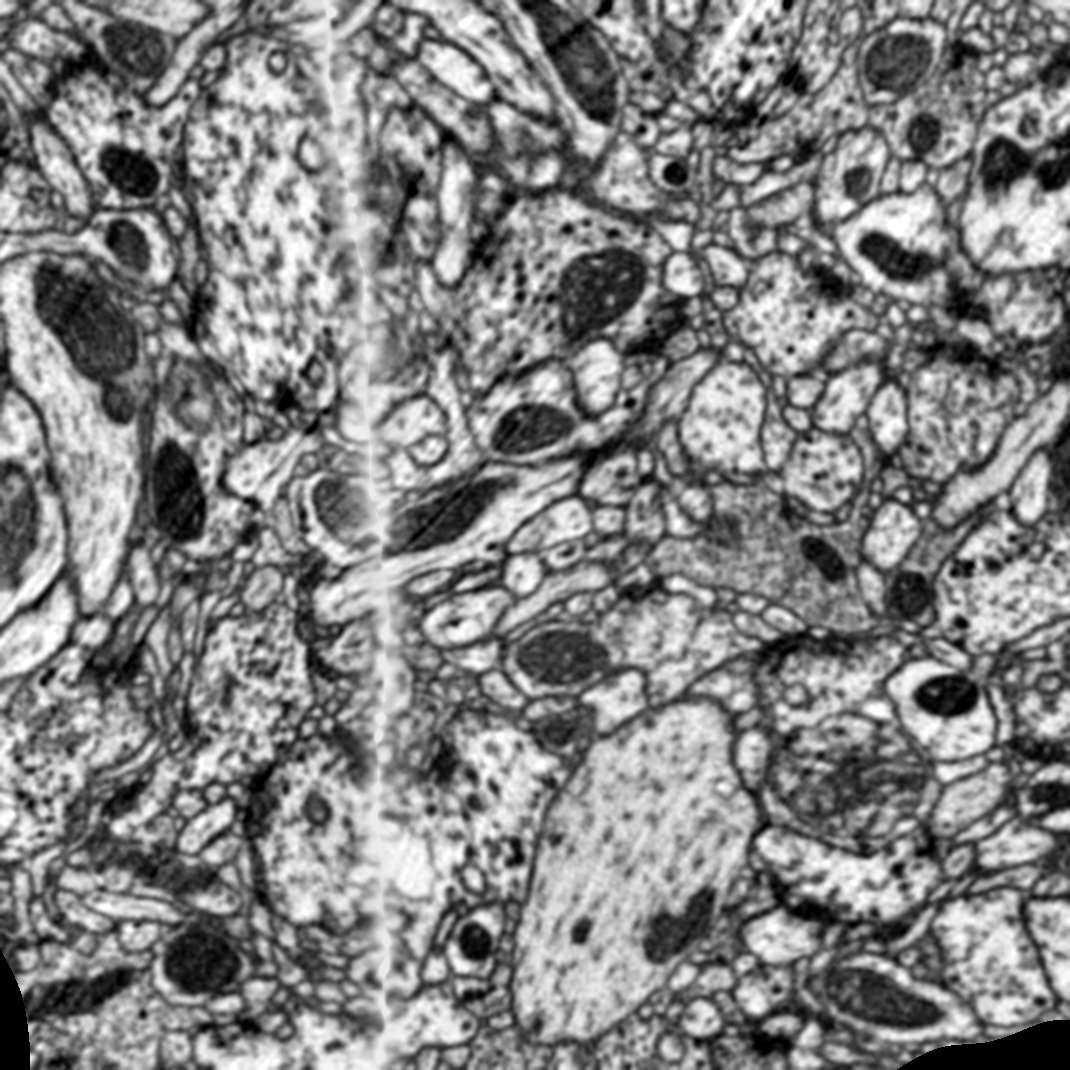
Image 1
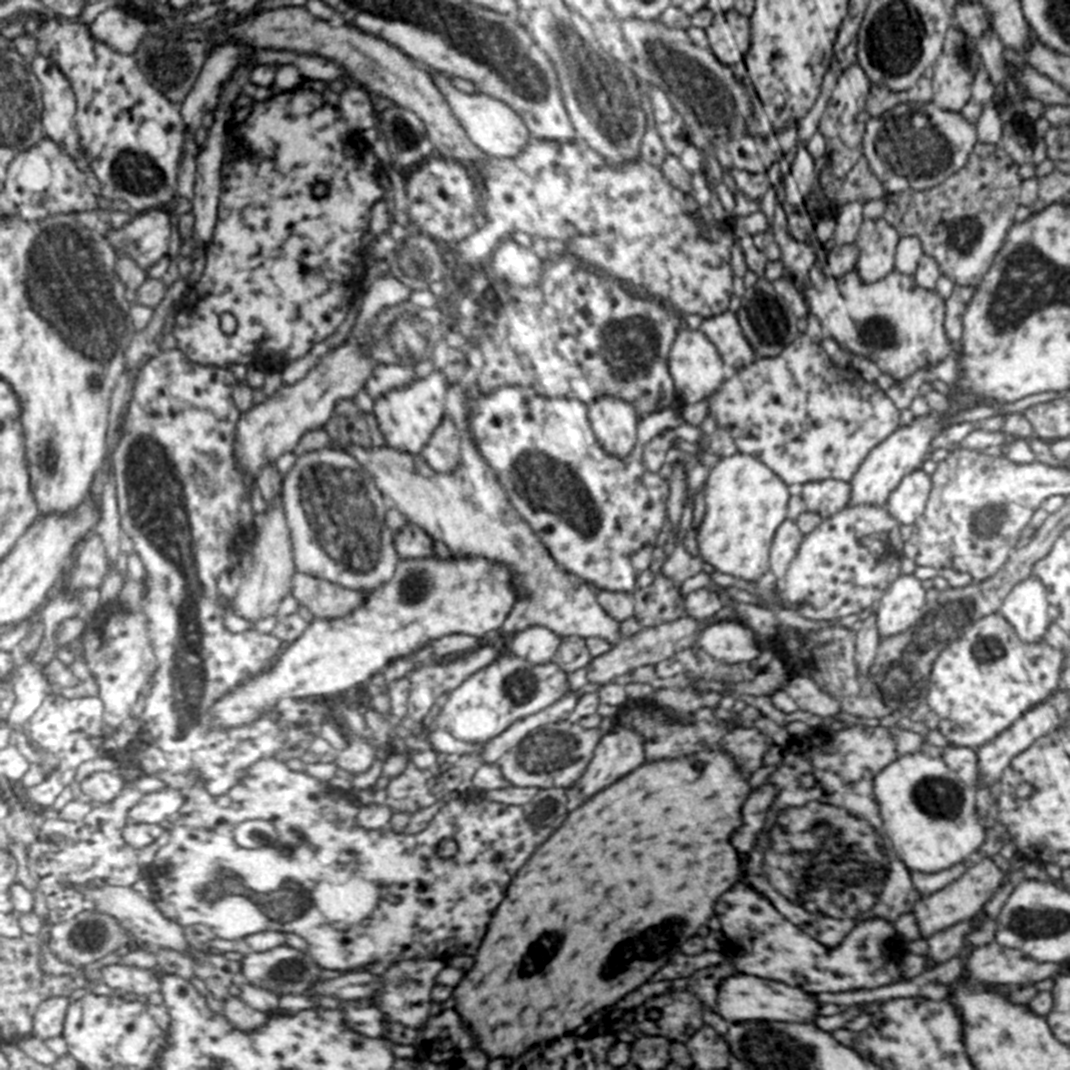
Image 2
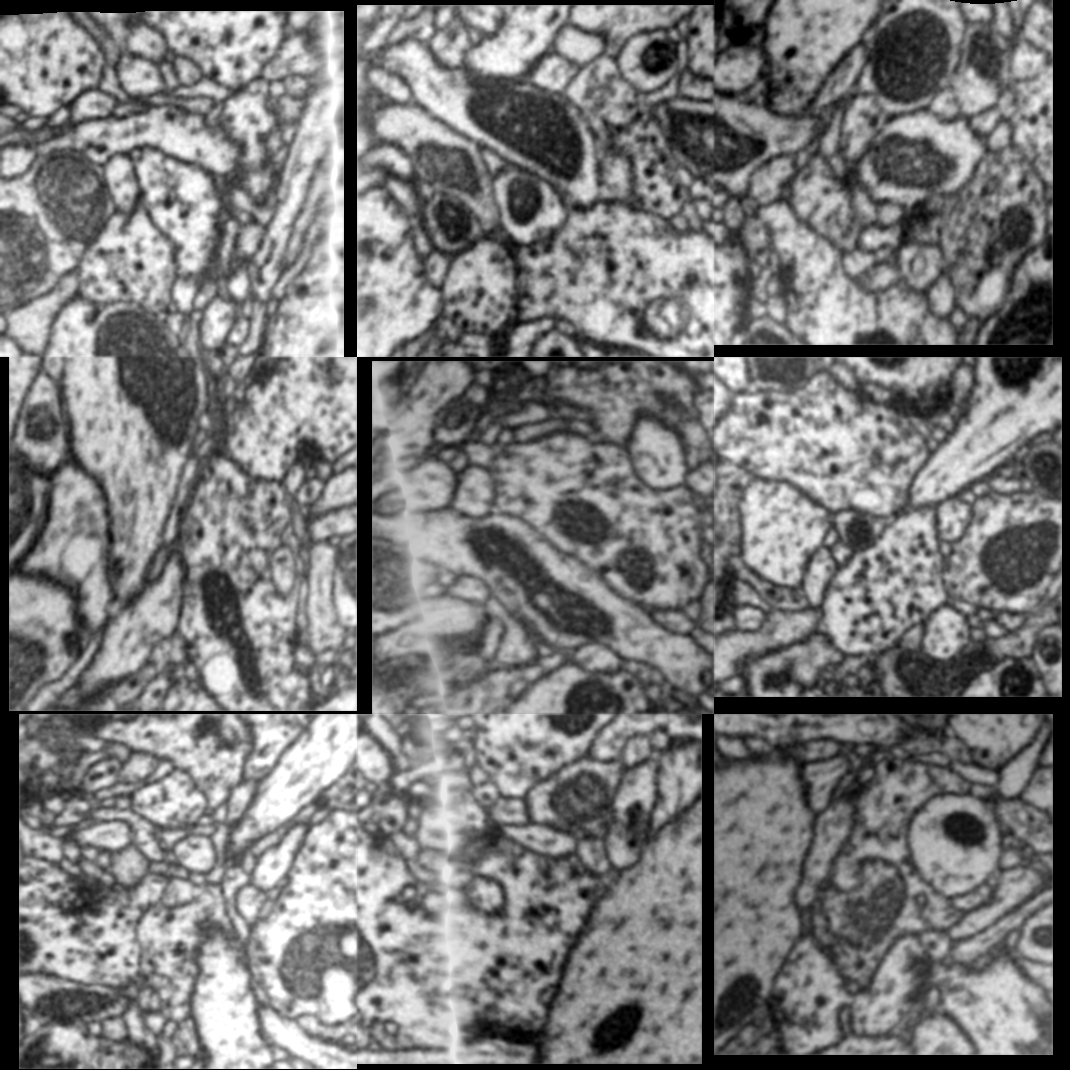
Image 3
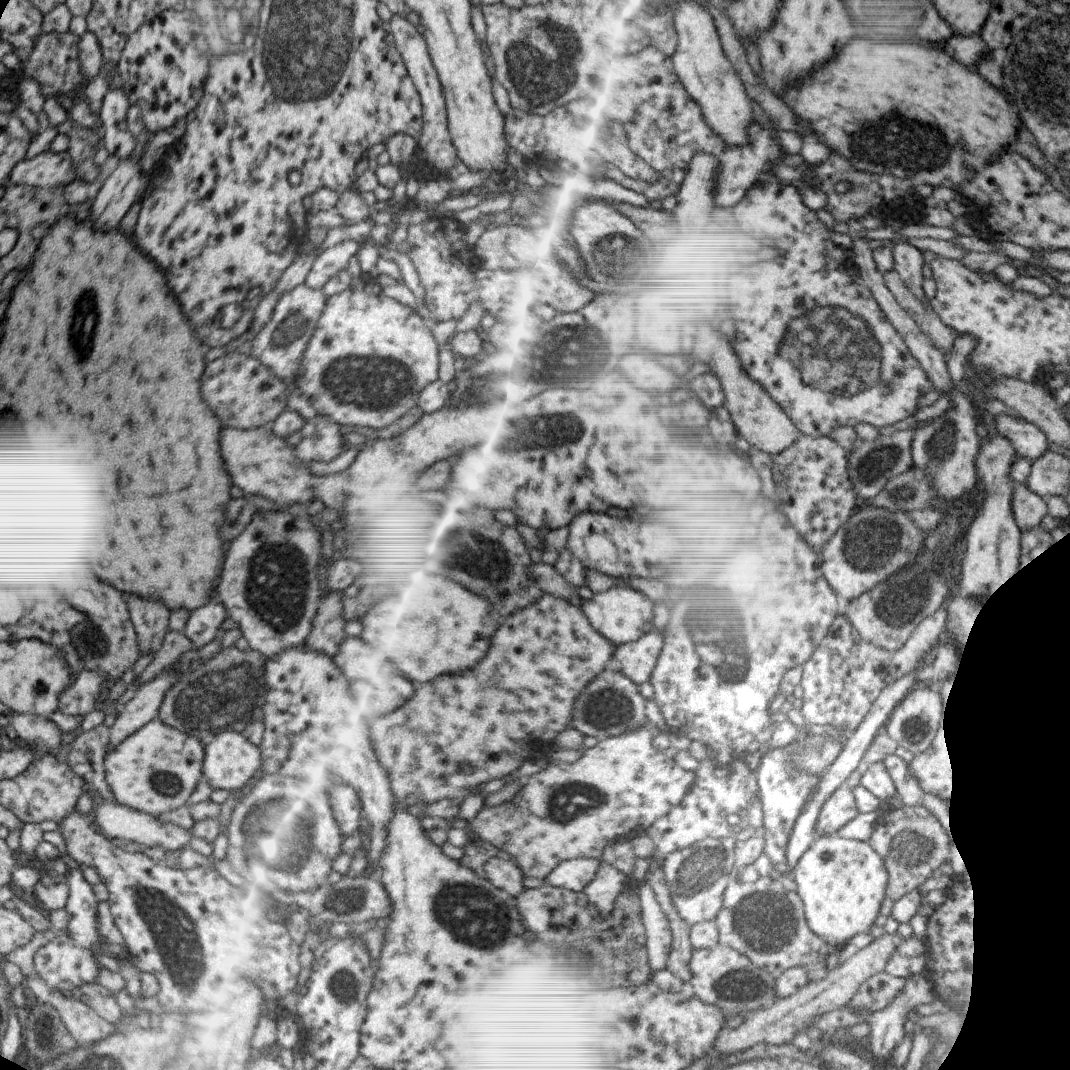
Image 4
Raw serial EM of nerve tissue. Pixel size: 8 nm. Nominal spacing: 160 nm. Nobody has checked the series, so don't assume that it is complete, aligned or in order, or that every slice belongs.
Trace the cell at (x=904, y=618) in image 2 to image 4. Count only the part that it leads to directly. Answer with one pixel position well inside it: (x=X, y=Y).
(x=229, y=761)

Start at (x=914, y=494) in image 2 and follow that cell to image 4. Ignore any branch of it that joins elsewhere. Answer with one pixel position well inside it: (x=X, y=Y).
(x=343, y=800)

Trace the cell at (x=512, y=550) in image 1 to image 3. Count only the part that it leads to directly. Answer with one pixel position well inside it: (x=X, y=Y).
(x=571, y=605)

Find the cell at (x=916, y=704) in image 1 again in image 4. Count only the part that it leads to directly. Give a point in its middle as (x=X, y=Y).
(x=25, y=676)

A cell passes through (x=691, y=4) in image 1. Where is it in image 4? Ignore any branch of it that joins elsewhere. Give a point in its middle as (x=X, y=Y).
(x=839, y=809)

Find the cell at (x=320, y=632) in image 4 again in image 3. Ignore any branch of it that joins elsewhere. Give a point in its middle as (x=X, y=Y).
(x=730, y=651)

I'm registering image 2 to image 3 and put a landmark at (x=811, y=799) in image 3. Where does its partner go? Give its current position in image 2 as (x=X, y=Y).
(x=774, y=755)

